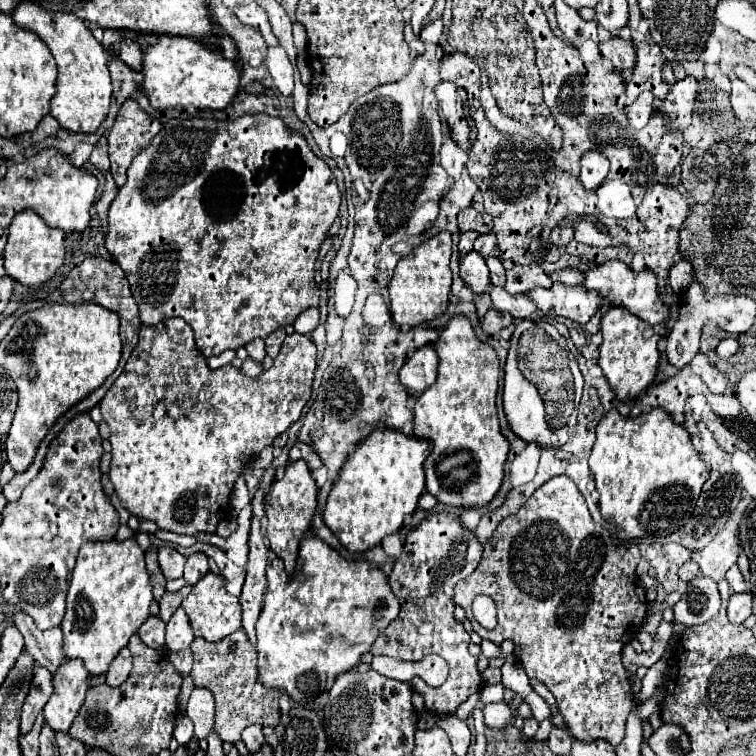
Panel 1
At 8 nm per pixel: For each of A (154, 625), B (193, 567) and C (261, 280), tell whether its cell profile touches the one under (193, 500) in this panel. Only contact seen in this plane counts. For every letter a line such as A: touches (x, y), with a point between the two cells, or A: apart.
A: apart
B: apart
C: touches (190, 328)

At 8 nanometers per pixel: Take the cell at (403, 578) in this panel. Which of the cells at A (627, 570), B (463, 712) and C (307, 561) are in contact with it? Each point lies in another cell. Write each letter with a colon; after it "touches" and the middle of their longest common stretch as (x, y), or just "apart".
A: touches (467, 576)
B: touches (464, 701)
C: touches (395, 618)

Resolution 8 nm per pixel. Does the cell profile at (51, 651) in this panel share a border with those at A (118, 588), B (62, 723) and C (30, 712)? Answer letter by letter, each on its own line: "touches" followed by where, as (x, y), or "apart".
A: touches (63, 641)
B: touches (59, 666)
C: touches (44, 666)

